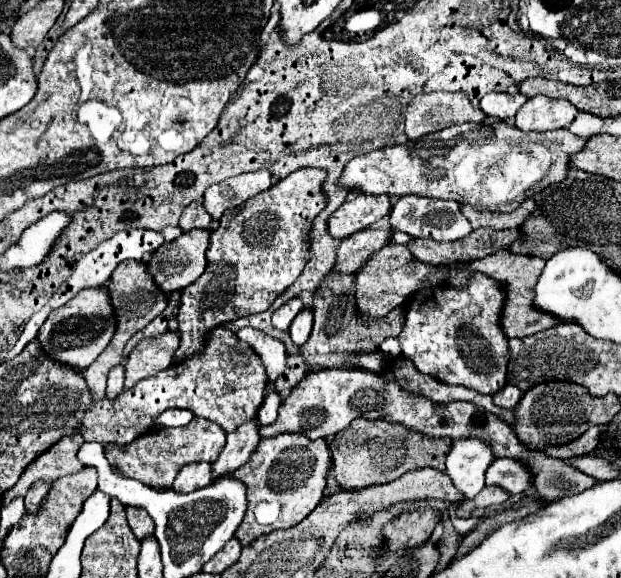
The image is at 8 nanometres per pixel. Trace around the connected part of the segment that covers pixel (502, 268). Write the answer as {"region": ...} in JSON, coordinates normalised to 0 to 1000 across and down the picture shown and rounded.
{"region":[[[802,433],[792,443],[783,443],[776,450],[760,450],[750,460],[741,460],[738,471],[731,471],[731,478],[725,481],[725,491],[731,491],[731,498],[741,498],[744,491],[750,491],[754,478],[750,471],[776,471],[783,478],[789,478],[792,484],[805,484],[815,498],[815,526],[808,529],[808,574],[815,574],[818,585],[844,585],[844,581],[857,581],[866,578],[879,567],[889,567],[892,561],[899,561],[899,554],[892,547],[882,547],[876,540],[866,540],[857,533],[857,516],[860,516],[860,495],[863,484],[870,478],[876,464],[876,450],[873,446],[857,446],[857,443],[841,443],[841,439],[824,439],[821,433]]]}

